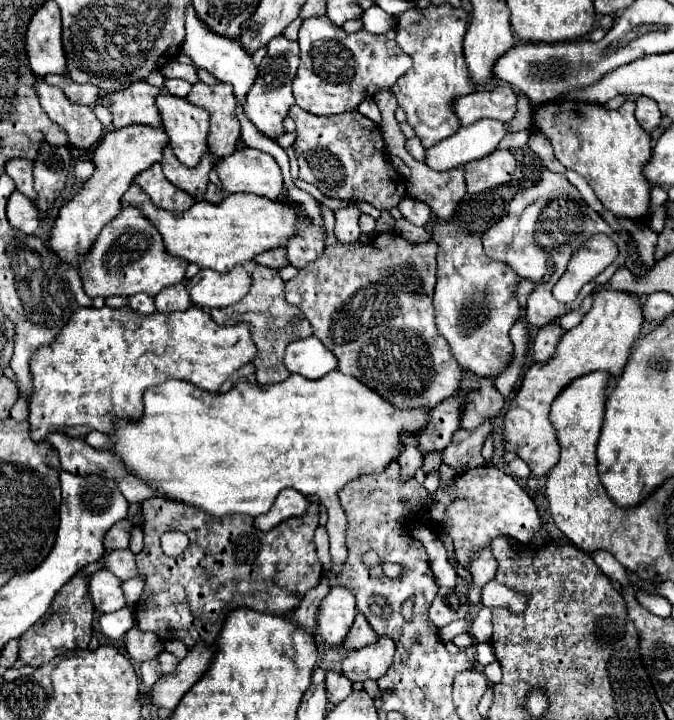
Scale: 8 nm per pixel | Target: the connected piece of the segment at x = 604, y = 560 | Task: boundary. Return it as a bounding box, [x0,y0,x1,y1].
[590,550,630,586]

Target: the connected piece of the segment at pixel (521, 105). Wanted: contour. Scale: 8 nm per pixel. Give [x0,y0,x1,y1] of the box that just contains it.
[508,94,532,132]

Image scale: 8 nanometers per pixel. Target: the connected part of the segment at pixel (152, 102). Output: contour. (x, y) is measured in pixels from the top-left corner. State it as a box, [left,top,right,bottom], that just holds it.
[102,80,162,128]

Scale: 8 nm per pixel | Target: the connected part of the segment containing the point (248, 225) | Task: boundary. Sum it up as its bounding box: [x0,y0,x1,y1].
[122,186,310,272]

